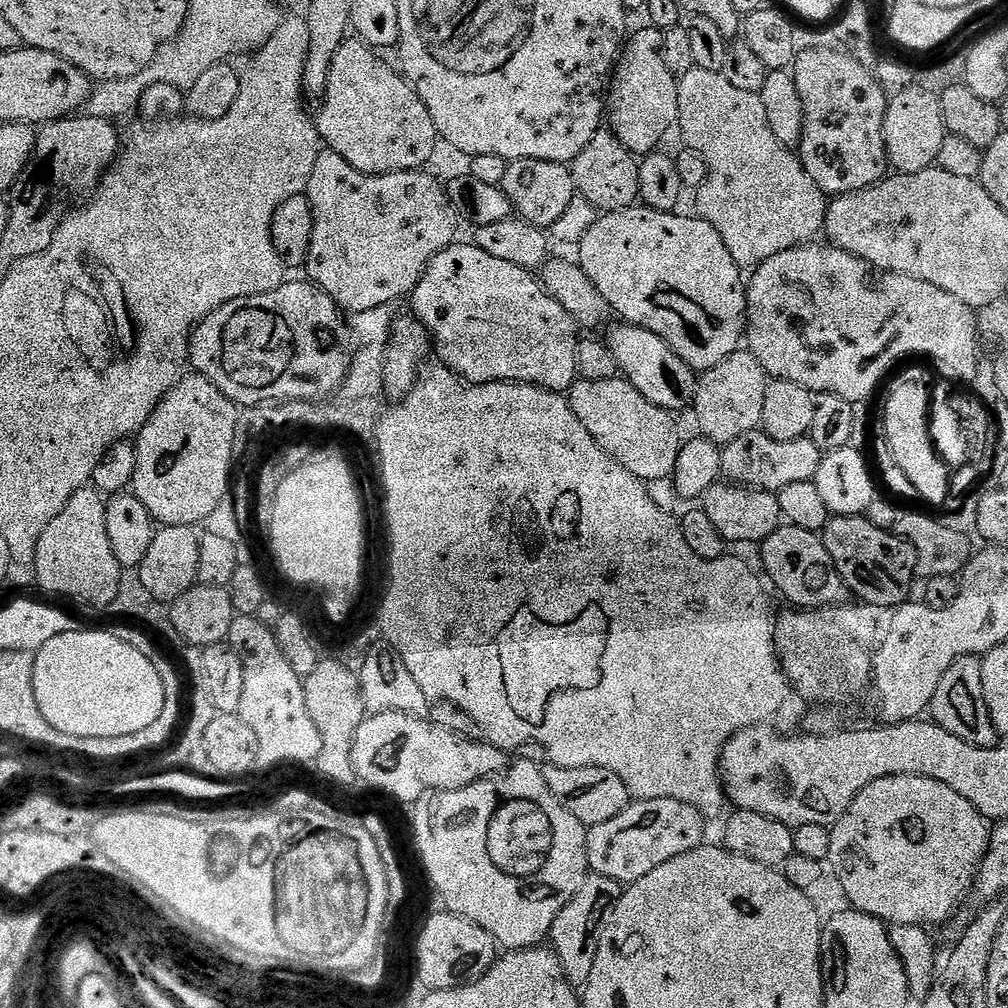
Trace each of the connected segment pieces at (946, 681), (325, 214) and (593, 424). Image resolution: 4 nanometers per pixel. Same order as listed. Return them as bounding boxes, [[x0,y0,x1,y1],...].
[[930,656,998,748],[306,150,458,314],[566,378,682,481]]

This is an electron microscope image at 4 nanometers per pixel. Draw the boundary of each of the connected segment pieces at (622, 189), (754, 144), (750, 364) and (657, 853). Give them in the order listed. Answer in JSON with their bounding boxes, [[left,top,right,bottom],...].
[[570,130,640,213],[677,68,828,270],[694,350,768,445],[586,798,706,886]]

